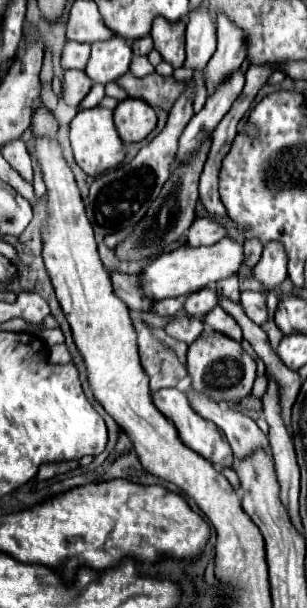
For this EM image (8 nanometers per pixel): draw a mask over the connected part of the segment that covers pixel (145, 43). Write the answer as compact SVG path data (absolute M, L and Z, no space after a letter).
M146 35L138 41L132 41L132 51L134 51L134 55L148 55L152 51L152 37Z

